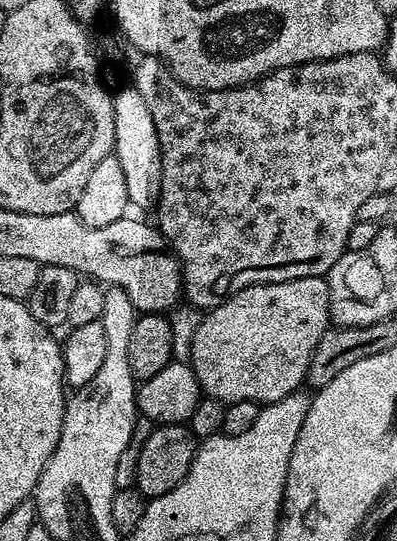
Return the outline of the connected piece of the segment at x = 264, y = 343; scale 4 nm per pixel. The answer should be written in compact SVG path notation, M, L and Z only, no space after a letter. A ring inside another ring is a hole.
M325 277L288 279L280 283L244 287L201 318L192 339L188 364L194 368L196 379L207 397L215 397L223 403L279 401L303 388L312 351L316 351L320 335L324 335L331 325Z

